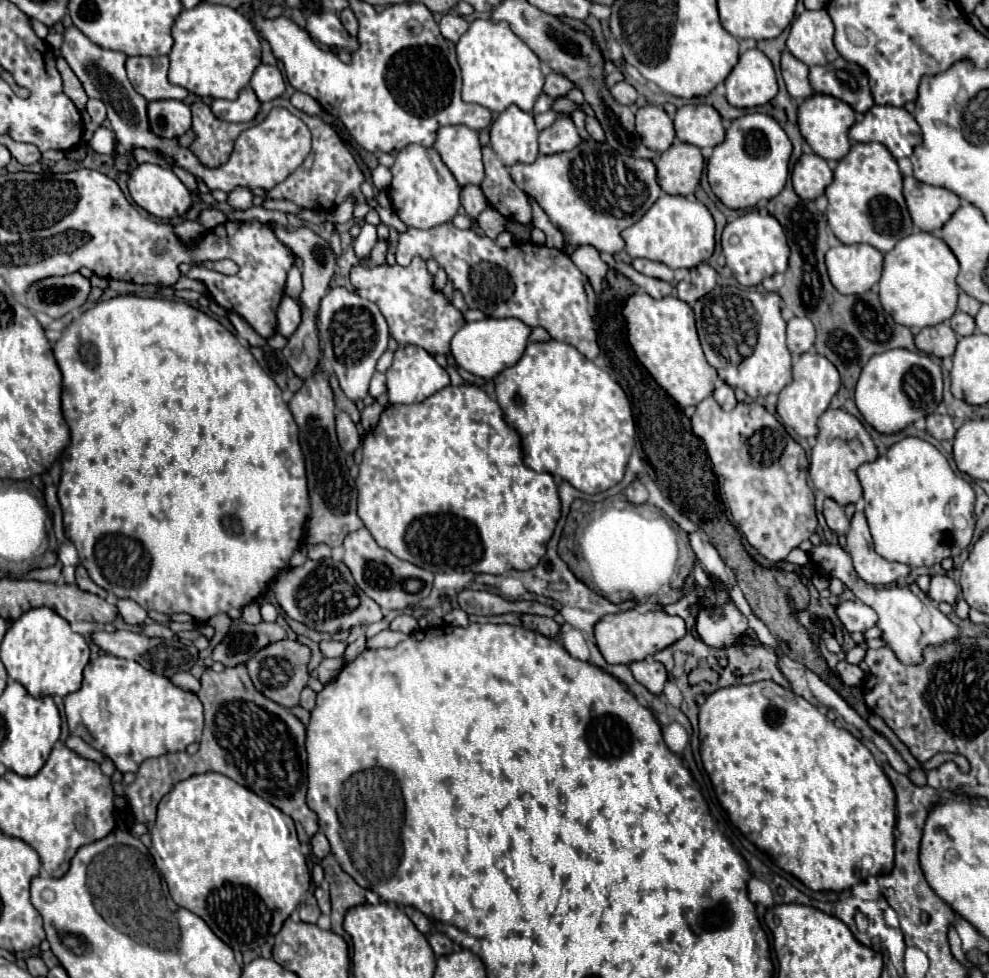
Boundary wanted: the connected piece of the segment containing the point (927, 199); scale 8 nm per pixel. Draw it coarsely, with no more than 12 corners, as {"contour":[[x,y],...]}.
{"contour":[[903,178],[913,224],[941,228],[961,202],[951,190]]}

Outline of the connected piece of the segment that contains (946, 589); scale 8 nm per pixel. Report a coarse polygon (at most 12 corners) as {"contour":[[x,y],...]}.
{"contour":[[949,576],[931,578],[927,596],[955,604],[959,588]]}

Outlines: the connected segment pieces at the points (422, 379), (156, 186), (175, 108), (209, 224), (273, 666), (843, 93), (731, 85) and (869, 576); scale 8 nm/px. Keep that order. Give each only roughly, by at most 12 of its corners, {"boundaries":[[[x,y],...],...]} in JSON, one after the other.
{"boundaries":[[[417,346],[387,370],[389,404],[423,402],[449,374]],[[137,164],[127,188],[163,220],[191,206],[183,182],[159,164]],[[179,100],[147,104],[149,130],[179,138],[191,128],[191,110]],[[205,208],[199,222],[209,230],[225,222],[225,214],[217,208]],[[281,640],[247,670],[255,688],[291,708],[309,680],[311,652]],[[841,56],[811,66],[813,92],[859,114],[875,104],[865,70]],[[753,48],[725,80],[735,108],[767,104],[777,94],[769,58]],[[863,512],[851,518],[847,550],[857,574],[873,586],[893,584],[909,566],[873,550]]]}

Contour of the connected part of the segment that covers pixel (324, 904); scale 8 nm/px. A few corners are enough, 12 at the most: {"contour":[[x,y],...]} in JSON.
{"contour":[[325,886],[315,888],[315,898],[323,914],[331,912],[329,890]]}

